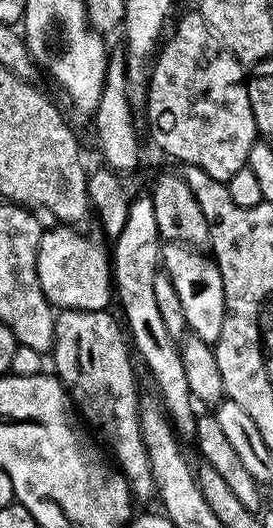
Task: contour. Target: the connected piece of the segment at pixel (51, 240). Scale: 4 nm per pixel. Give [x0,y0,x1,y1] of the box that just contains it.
[37,224,115,311]

